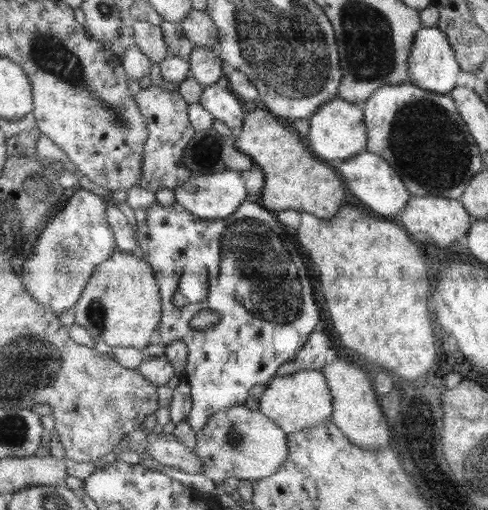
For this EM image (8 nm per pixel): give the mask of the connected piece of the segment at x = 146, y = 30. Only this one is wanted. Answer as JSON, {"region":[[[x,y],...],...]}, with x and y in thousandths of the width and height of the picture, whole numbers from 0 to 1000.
{"region":[[[275,39],[270,53],[275,90],[305,110],[314,124],[326,127],[348,108],[338,71],[334,71],[334,55],[328,49],[305,45],[305,41]]]}

